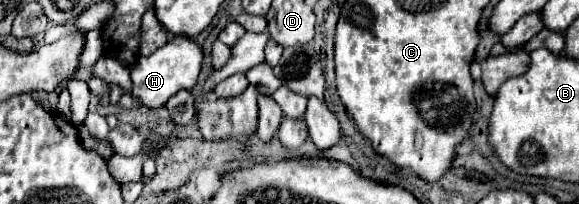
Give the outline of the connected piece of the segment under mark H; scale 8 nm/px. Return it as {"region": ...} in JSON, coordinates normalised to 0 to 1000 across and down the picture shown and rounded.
{"region":[[[292,181],[282,230],[275,230],[257,279],[237,279],[237,319],[226,328],[226,466],[240,485],[244,525],[271,534],[282,525],[292,475],[313,436],[330,436],[340,407],[351,309],[347,230],[323,181]]]}

